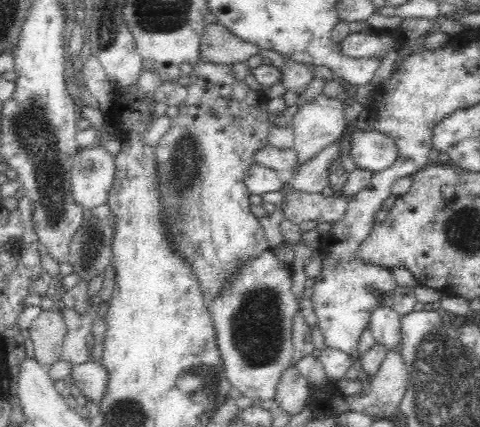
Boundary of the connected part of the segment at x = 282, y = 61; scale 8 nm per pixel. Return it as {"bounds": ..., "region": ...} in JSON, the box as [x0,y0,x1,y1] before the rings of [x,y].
{"bounds":[261,49,314,95],"region":[[[262,49],[261,56],[270,59],[272,66],[282,70],[283,80],[281,83],[286,90],[300,95],[314,79],[311,66],[295,62],[291,57],[286,57],[280,52]]]}

